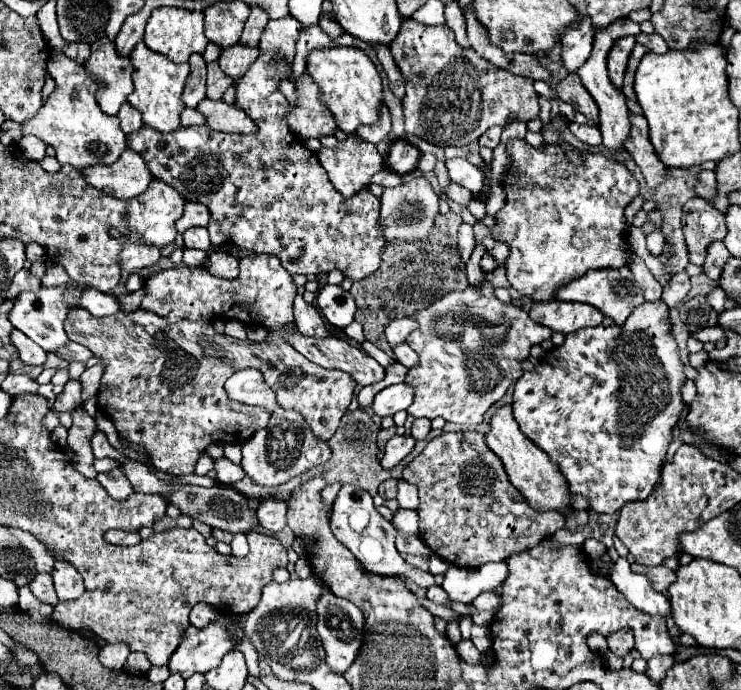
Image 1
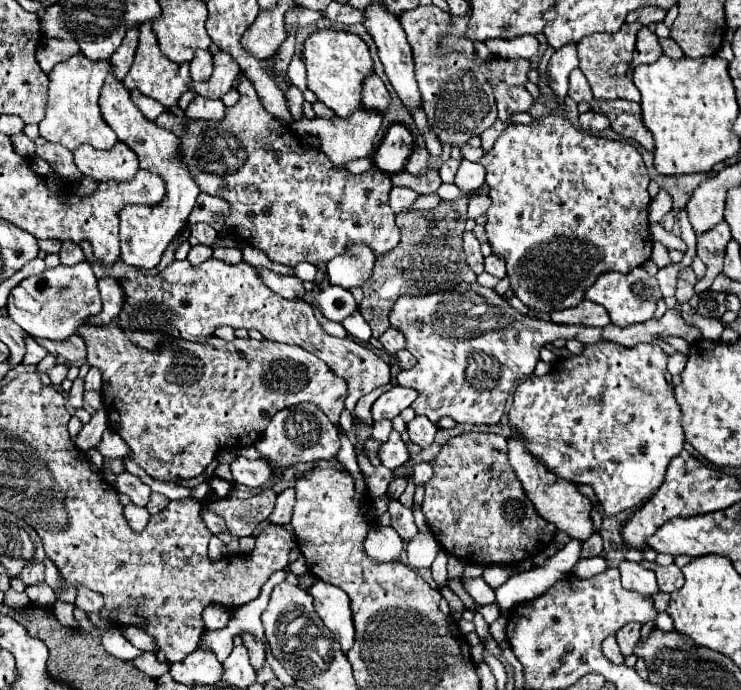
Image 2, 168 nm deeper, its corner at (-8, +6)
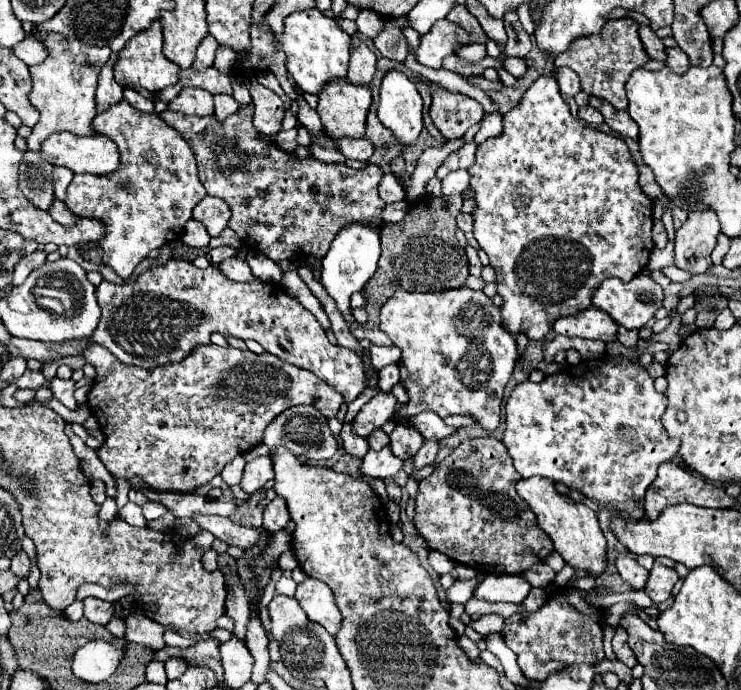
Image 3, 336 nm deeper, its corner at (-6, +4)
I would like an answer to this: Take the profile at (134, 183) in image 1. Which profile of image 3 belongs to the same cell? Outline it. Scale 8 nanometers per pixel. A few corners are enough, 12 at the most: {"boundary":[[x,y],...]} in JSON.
{"boundary":[[55,133],[41,157],[73,173],[105,175],[119,167],[109,137]]}

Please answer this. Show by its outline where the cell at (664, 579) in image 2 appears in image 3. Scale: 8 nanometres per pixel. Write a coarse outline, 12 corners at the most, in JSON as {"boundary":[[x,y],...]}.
{"boundary":[[655,561],[645,593],[655,605],[671,597],[675,569]]}

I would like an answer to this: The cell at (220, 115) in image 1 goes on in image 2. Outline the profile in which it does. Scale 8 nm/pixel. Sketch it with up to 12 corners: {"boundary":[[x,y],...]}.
{"boundary":[[197,95],[185,115],[189,119],[221,121],[223,101]]}

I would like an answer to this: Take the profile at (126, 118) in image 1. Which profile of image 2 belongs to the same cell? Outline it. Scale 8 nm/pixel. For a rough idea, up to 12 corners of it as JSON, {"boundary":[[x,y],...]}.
{"boundary":[[131,91],[131,101],[149,121],[165,111],[157,101]]}

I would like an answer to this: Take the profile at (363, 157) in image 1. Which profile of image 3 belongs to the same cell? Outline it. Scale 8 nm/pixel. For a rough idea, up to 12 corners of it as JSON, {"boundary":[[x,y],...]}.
{"boundary":[[331,79],[317,113],[331,137],[363,137],[371,89]]}

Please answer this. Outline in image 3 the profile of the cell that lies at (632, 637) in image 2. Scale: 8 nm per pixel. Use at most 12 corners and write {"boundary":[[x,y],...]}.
{"boundary":[[615,629],[613,653],[627,667],[637,659],[627,645],[627,631]]}

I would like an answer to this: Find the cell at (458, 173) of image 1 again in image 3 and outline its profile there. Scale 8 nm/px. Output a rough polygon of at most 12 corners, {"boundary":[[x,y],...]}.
{"boundary":[[459,169],[441,181],[443,195],[463,193],[469,173]]}

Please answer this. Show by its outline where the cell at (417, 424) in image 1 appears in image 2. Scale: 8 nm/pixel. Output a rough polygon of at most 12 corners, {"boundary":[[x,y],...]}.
{"boundary":[[427,417],[407,423],[409,439],[427,447],[435,439],[437,425]]}

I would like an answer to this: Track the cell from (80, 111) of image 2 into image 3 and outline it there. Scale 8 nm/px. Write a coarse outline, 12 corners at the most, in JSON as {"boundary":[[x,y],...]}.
{"boundary":[[51,33],[31,65],[41,113],[27,151],[57,131],[95,135],[95,87],[109,47]]}

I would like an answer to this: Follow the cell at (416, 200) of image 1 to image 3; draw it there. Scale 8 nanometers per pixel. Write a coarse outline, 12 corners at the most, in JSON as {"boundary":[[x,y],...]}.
{"boundary":[[393,173],[383,175],[379,195],[385,203],[403,201]]}

